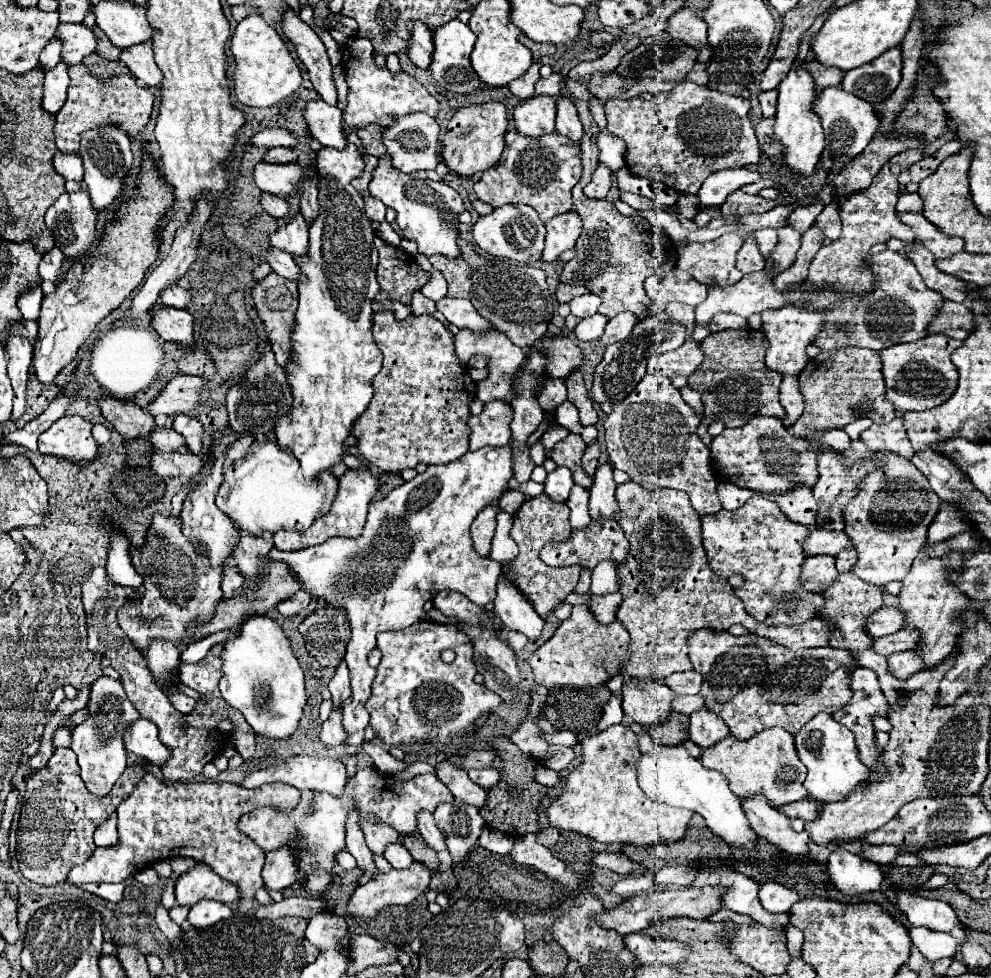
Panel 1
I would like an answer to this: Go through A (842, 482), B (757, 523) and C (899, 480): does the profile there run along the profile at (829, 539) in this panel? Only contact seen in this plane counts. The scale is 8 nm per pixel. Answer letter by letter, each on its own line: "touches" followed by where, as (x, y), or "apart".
A: touches (829, 530)
B: touches (803, 543)
C: touches (849, 537)

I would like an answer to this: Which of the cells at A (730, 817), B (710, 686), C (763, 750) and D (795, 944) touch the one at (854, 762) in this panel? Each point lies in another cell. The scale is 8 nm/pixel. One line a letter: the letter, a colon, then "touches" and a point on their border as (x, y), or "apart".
A: apart
B: touches (811, 718)
C: touches (803, 765)
D: apart

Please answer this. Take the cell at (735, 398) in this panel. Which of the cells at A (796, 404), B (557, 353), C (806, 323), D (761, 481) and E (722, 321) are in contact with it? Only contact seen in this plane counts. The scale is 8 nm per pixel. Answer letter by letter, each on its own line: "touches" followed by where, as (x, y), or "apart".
A: touches (779, 400)
B: apart
C: touches (765, 354)
D: touches (751, 418)
E: touches (729, 329)

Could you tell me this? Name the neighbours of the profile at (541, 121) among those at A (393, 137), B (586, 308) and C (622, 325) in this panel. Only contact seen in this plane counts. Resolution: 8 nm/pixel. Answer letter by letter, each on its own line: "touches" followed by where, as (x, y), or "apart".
A: apart
B: apart
C: apart

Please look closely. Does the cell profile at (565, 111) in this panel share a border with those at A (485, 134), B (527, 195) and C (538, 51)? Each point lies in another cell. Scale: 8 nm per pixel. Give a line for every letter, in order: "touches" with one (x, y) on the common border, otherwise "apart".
A: apart
B: touches (566, 137)
C: apart

